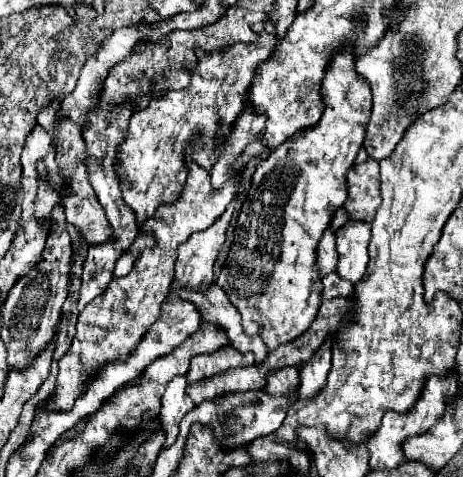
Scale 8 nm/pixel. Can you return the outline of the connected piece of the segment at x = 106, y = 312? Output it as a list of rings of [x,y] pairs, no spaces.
[[[256,140],[246,148],[246,152],[236,160],[234,170],[230,170],[230,180],[224,184],[222,190],[212,192],[210,186],[210,174],[204,168],[198,168],[190,156],[186,158],[188,166],[188,180],[186,186],[178,198],[176,204],[172,206],[162,206],[154,214],[152,220],[146,222],[146,232],[150,232],[156,238],[156,246],[142,250],[140,260],[134,264],[134,270],[124,276],[116,278],[110,282],[110,288],[102,292],[102,296],[94,298],[78,316],[78,326],[76,326],[76,336],[70,346],[70,350],[60,358],[58,366],[58,384],[54,390],[54,398],[42,402],[38,408],[58,408],[58,410],[70,410],[74,406],[74,400],[84,392],[84,382],[98,370],[102,364],[108,360],[126,360],[130,352],[136,348],[138,340],[146,334],[146,328],[154,324],[160,316],[160,306],[162,300],[172,284],[174,276],[174,252],[178,250],[178,244],[182,240],[188,240],[190,234],[198,230],[210,228],[214,220],[226,210],[226,206],[232,202],[232,196],[236,192],[238,184],[238,172],[242,166],[246,166],[250,160],[260,156],[262,152],[270,152],[262,140]]]

